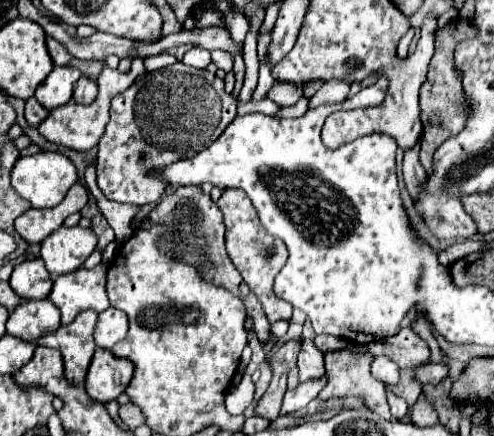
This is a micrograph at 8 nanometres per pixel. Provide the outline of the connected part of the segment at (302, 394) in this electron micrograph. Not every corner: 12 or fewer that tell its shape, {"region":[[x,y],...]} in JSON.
{"region":[[328,376],[312,378],[284,394],[282,412],[304,408],[326,386]]}

